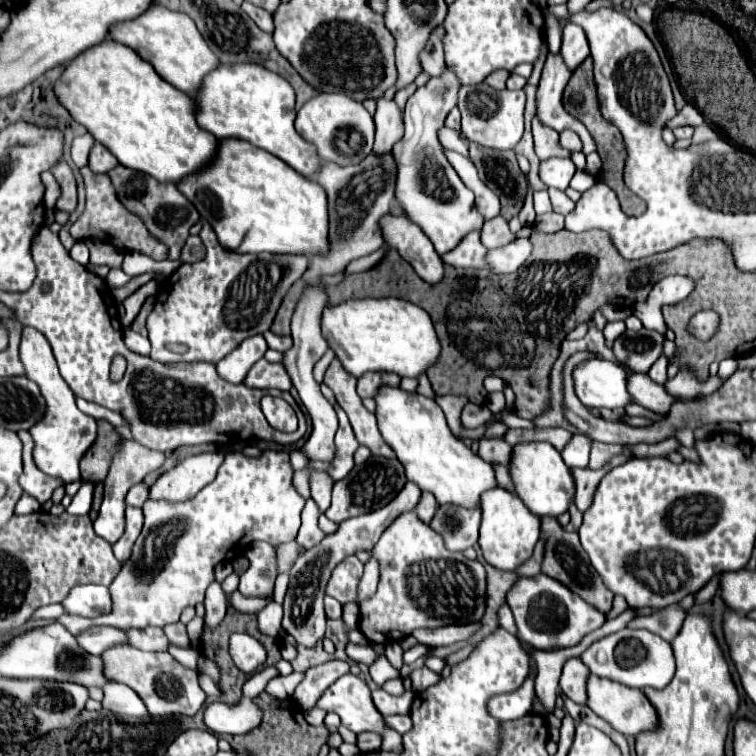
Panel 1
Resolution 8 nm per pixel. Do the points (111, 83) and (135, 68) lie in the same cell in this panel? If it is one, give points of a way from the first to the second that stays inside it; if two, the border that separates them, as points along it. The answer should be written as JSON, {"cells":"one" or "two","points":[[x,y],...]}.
{"cells":"one","points":[[118,62]]}

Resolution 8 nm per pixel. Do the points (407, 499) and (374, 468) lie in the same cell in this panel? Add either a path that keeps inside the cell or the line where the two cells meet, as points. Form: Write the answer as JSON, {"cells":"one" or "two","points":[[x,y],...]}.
{"cells":"two","points":[[339,525],[347,519],[367,514],[375,508],[382,508],[382,506],[388,505],[396,497],[396,494],[401,492],[401,489],[408,480]]}

